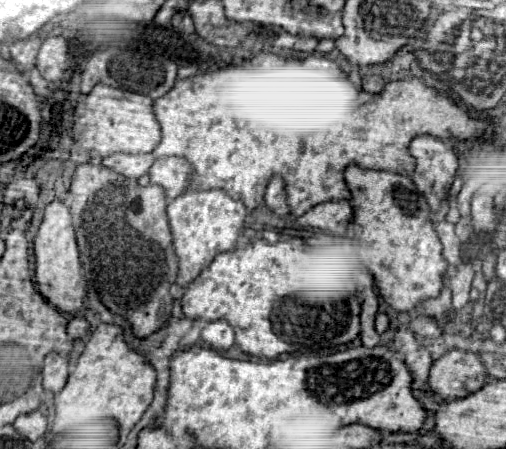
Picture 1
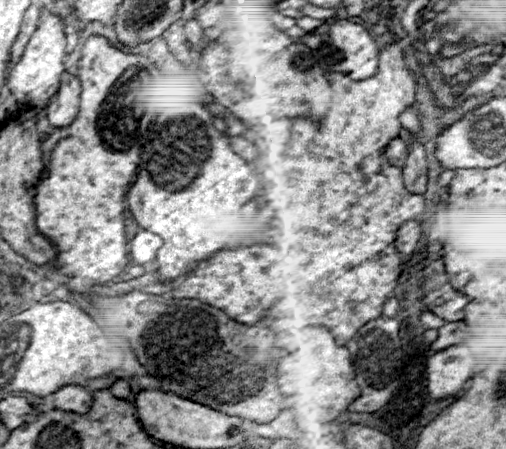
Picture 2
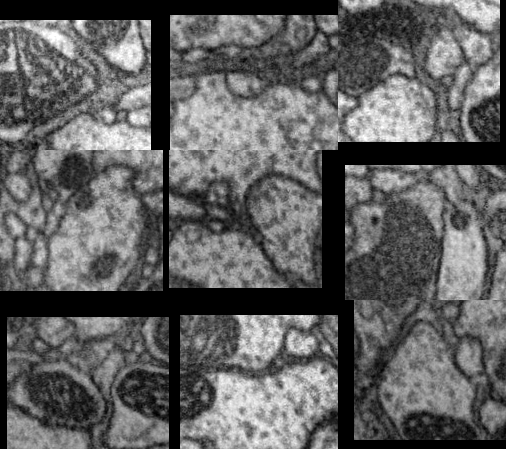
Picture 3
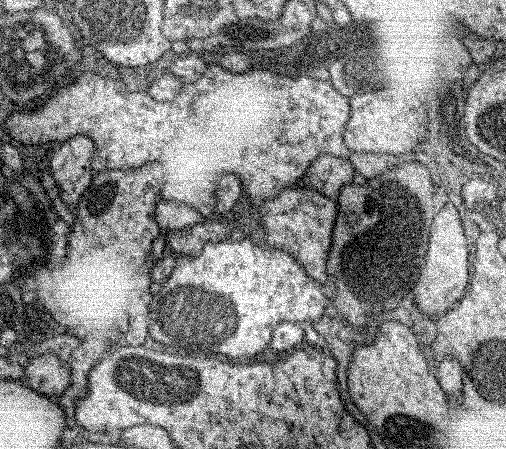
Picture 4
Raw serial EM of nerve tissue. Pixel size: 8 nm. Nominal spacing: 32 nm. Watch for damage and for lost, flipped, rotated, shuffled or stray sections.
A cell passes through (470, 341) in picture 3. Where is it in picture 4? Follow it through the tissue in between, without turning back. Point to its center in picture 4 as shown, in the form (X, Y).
(451, 374)

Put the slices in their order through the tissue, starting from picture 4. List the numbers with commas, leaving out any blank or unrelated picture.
4, 1, 2, 3

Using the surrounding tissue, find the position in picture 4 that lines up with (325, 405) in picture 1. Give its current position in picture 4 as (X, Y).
(180, 405)

